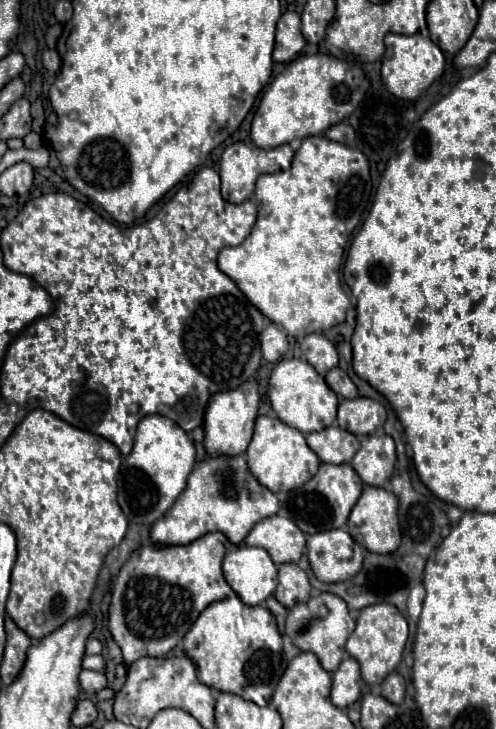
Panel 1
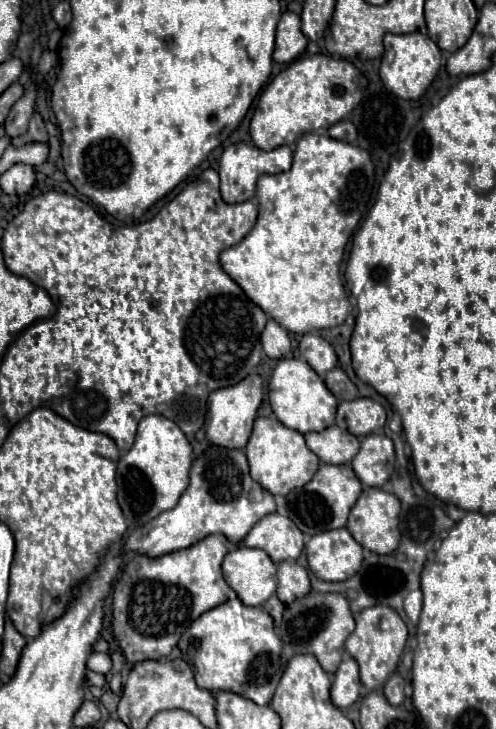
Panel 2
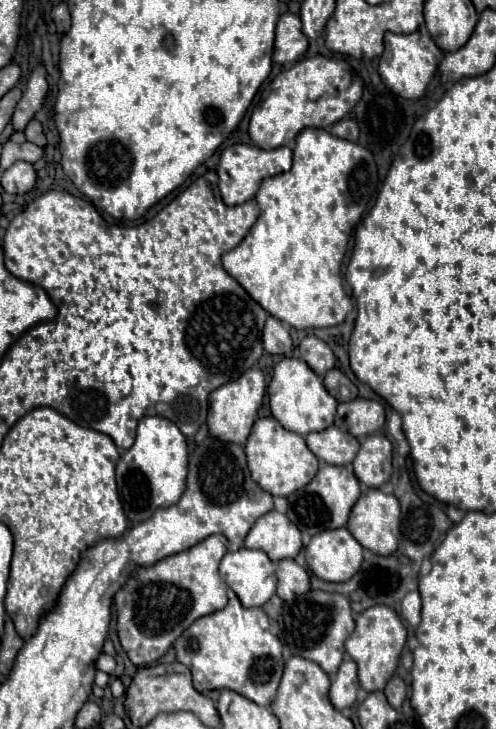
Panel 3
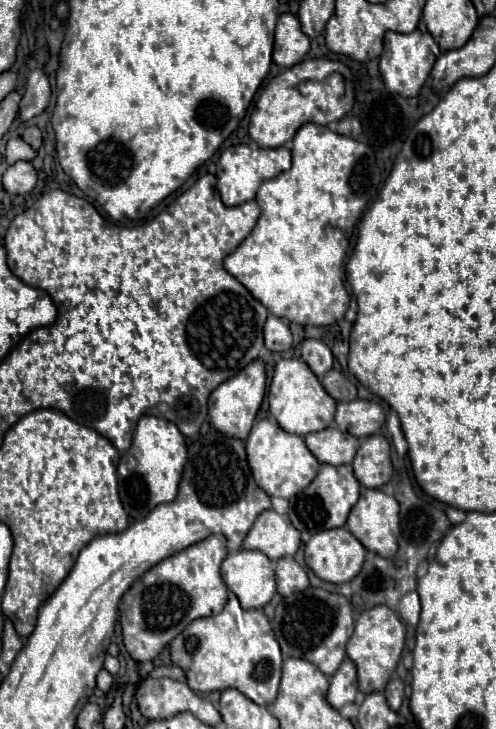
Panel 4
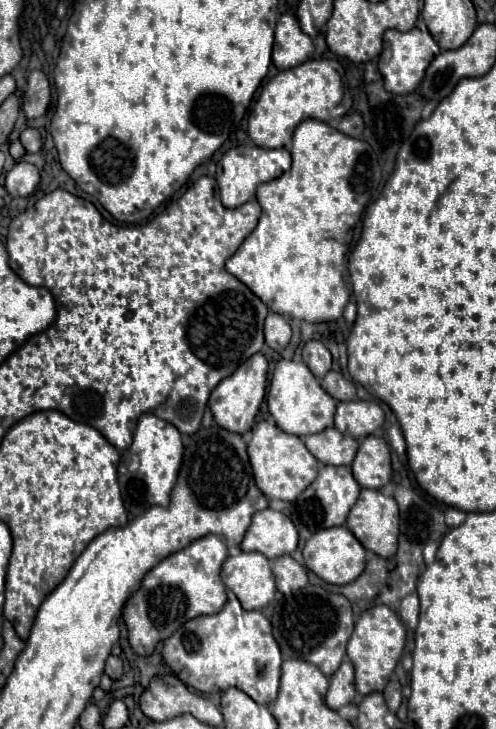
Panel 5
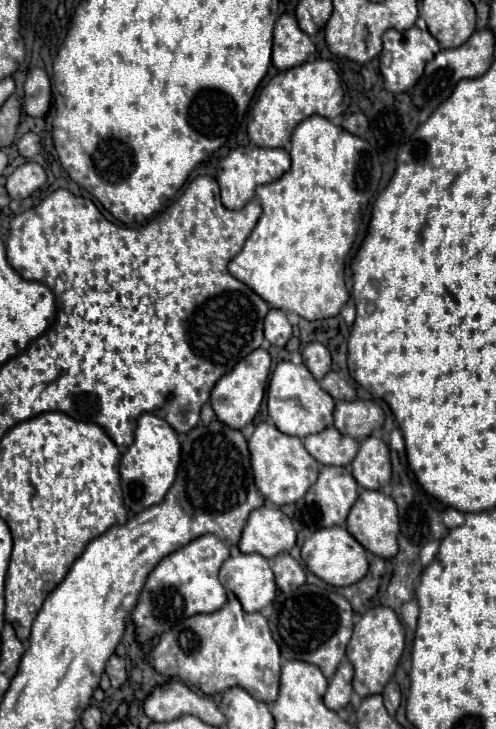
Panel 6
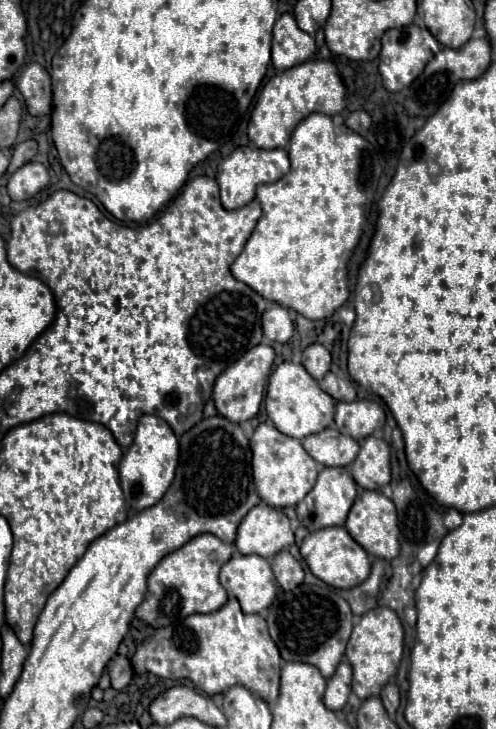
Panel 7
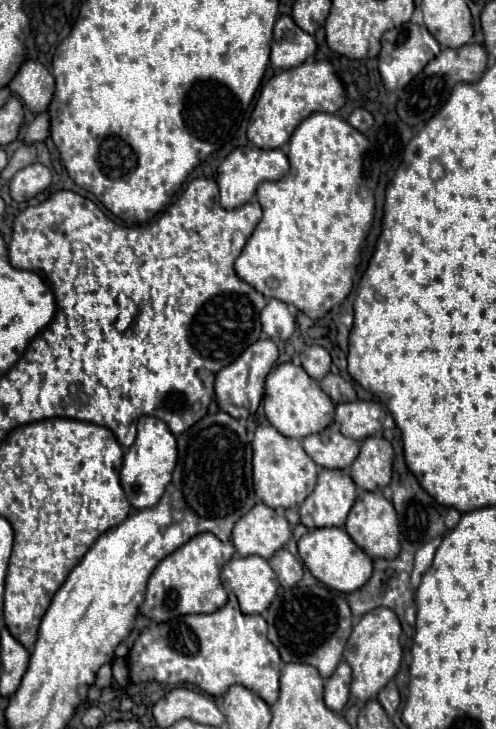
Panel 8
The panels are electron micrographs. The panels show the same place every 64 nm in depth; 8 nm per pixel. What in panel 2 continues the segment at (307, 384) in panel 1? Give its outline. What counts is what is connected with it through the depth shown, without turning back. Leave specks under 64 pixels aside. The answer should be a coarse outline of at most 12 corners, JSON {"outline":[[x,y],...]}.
{"outline":[[300,358],[278,360],[272,412],[300,434],[334,424],[338,400]]}

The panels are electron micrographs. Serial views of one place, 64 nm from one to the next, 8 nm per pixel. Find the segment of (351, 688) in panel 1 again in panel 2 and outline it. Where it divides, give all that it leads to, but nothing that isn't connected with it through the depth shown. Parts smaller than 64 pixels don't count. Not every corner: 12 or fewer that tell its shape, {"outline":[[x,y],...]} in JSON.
{"outline":[[354,658],[342,660],[330,696],[340,710],[360,696]]}

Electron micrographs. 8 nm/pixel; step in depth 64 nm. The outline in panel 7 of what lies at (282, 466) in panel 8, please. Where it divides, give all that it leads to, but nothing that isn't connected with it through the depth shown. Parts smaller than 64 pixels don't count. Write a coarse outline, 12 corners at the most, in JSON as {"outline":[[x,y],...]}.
{"outline":[[264,422],[250,438],[258,496],[296,506],[318,464]]}

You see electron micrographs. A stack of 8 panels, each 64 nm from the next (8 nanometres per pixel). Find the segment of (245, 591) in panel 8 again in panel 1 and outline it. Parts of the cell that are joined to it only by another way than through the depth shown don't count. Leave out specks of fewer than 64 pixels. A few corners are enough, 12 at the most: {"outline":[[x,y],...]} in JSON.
{"outline":[[238,546],[222,562],[244,604],[274,594],[278,570],[264,548]]}

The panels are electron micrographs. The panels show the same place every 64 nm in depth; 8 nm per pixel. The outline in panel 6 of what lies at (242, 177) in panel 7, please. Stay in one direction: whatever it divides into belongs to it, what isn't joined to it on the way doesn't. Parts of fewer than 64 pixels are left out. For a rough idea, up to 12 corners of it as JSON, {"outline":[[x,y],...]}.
{"outline":[[238,146],[220,164],[222,204],[242,208],[290,168],[284,148]]}

